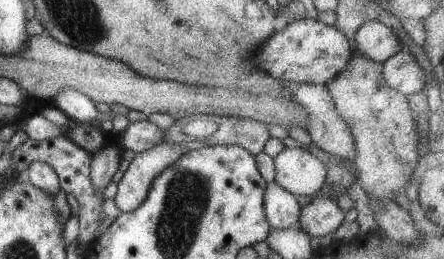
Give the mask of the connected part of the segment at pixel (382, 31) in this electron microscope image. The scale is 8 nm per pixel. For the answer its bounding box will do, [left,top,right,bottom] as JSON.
[354,20,403,64]

